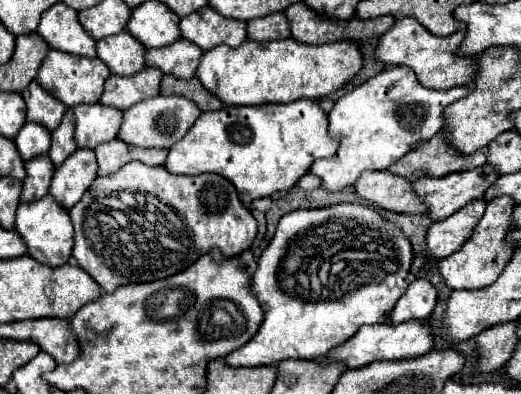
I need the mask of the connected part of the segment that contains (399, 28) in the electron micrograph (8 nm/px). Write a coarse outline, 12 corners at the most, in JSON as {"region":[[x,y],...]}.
{"region":[[396,20],[374,58],[408,66],[430,90],[472,82],[476,58],[456,50],[464,30],[434,36]]}

